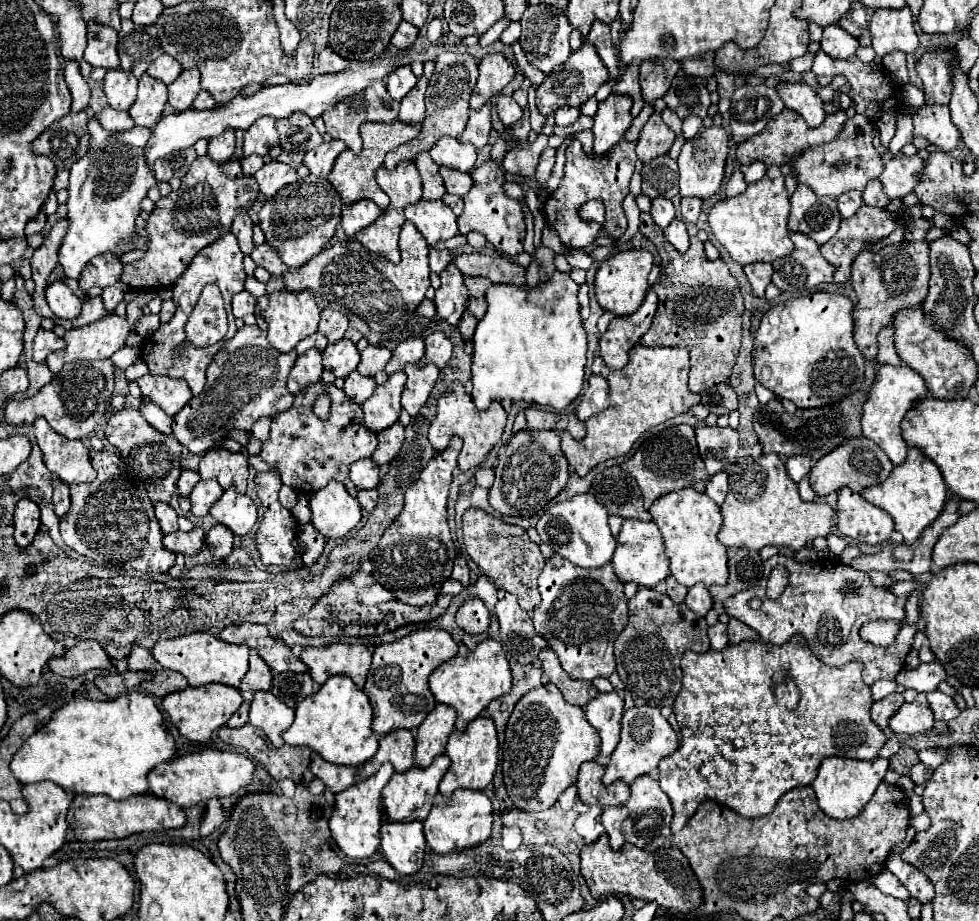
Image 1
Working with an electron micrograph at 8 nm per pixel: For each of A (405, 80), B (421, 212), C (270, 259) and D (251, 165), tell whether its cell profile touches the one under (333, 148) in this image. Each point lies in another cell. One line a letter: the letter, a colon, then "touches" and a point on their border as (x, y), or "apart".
A: apart
B: apart
C: apart
D: apart

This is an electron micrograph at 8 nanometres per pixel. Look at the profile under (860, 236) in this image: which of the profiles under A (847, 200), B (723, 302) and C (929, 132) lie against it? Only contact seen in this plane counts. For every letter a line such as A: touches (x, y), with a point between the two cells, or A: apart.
A: touches (853, 214)
B: apart
C: apart

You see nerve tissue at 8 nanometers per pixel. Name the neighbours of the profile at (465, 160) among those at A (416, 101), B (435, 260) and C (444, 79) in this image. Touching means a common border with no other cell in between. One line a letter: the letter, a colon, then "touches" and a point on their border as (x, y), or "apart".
A: apart
B: apart
C: touches (441, 137)

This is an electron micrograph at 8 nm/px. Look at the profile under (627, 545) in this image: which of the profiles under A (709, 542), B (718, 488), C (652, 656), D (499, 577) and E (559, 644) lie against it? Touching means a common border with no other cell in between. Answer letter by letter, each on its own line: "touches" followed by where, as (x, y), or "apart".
A: touches (663, 545)
B: apart
C: touches (646, 587)
D: apart
E: touches (615, 573)

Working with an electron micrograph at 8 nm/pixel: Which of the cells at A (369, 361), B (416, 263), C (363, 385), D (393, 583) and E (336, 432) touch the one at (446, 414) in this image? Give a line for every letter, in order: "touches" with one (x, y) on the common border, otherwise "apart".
A: apart
B: apart
C: apart
D: touches (460, 449)
E: apart

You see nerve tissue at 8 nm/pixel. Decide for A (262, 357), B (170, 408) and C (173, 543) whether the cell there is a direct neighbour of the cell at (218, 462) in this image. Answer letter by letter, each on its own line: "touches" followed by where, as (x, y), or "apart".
A: touches (210, 449)
B: apart
C: apart

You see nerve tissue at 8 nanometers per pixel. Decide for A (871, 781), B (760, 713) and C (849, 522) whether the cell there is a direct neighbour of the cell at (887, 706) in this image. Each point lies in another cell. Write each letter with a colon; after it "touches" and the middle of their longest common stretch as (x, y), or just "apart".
A: apart
B: touches (874, 721)
C: apart

